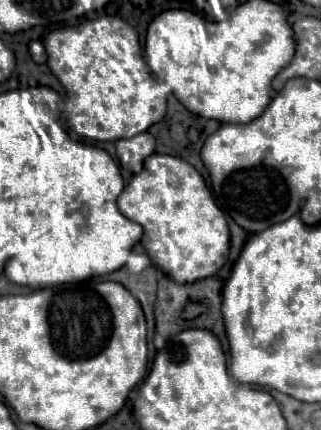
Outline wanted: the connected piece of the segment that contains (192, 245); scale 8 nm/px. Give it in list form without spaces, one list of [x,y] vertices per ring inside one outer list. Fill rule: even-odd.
[[[153,153],[151,157],[145,159],[143,171],[137,173],[125,185],[123,193],[117,197],[117,207],[127,219],[131,219],[143,227],[141,245],[143,245],[147,257],[163,273],[167,273],[173,281],[195,283],[199,279],[215,275],[225,265],[227,253],[229,253],[229,227],[227,227],[226,215],[217,206],[203,177],[187,161],[183,161],[179,157],[171,157],[171,155]]]

